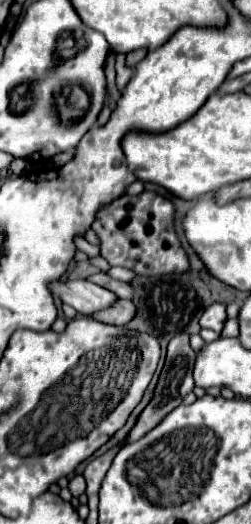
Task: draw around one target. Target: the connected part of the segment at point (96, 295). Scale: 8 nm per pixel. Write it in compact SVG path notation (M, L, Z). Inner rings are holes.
M89 280L55 282L53 294L59 296L65 304L73 306L81 316L91 316L91 314L105 310L117 302L117 296L111 294L111 290L97 286Z

